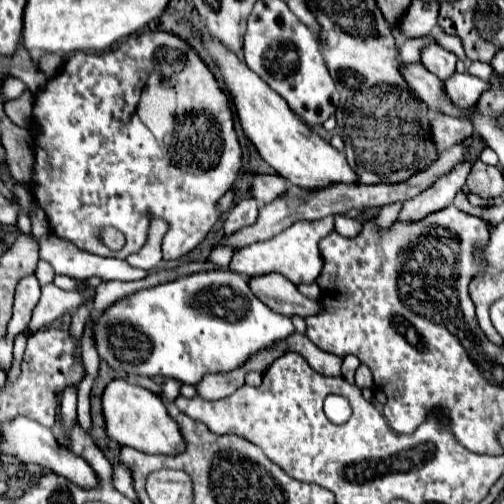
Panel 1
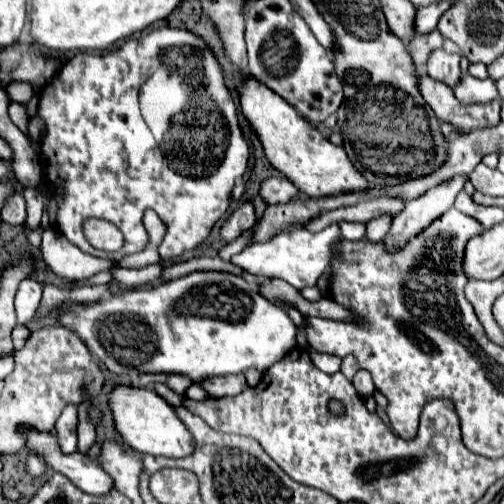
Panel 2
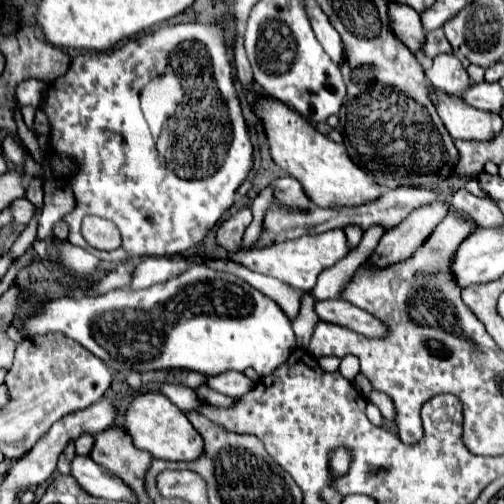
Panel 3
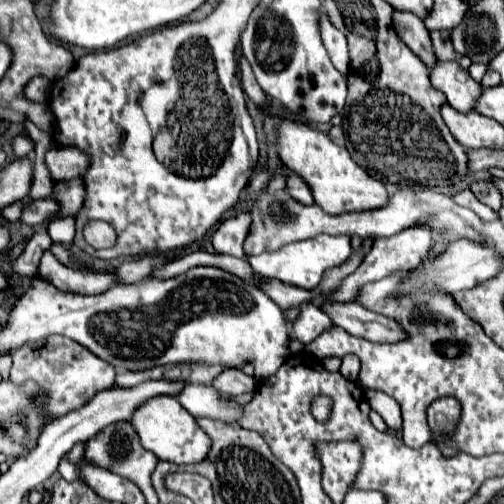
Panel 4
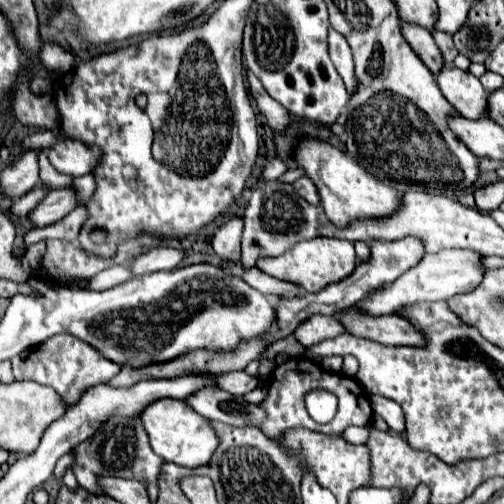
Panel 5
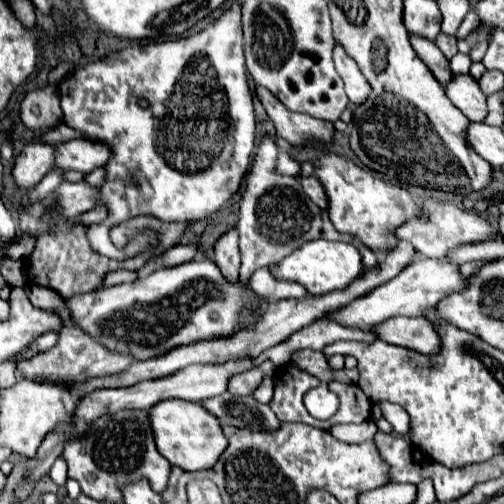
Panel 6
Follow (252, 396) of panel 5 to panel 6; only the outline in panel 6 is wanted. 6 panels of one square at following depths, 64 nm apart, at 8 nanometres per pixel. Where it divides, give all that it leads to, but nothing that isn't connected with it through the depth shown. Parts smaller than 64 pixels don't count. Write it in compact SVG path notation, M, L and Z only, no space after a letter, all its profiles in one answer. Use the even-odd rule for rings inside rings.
M265 377L262 384L253 392L253 397L260 403L268 404L273 396L273 386L273 379Z

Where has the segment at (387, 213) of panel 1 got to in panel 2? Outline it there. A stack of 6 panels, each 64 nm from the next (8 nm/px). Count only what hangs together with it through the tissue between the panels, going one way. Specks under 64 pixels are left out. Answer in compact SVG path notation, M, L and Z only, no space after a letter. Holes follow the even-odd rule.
M380 216L380 220L372 220L366 224L366 240L368 242L380 242L386 234L388 234L388 228L390 228L390 222L388 216Z

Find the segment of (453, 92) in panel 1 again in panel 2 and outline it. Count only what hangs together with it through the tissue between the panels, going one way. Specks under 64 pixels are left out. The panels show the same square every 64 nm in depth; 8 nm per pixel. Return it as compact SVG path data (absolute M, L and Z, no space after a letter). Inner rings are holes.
M464 76L464 80L454 88L454 94L462 104L488 104L500 98L494 80L478 80L472 76Z

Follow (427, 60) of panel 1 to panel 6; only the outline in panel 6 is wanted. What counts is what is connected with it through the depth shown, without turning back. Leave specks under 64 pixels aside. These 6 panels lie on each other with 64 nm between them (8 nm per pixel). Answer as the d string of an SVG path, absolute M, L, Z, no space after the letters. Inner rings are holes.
M454 74L452 82L444 86L450 102L470 118L470 122L482 122L488 114L486 96L480 92L478 82L470 74Z

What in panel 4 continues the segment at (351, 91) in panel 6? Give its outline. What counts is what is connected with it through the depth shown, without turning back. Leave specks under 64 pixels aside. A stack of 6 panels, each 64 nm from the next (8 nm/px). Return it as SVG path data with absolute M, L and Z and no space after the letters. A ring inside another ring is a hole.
M326 16L320 18L320 30L322 30L324 46L328 50L328 56L330 56L332 64L336 66L338 72L342 72L344 76L348 76L350 74L350 56L348 56L346 36L340 30L336 30Z

